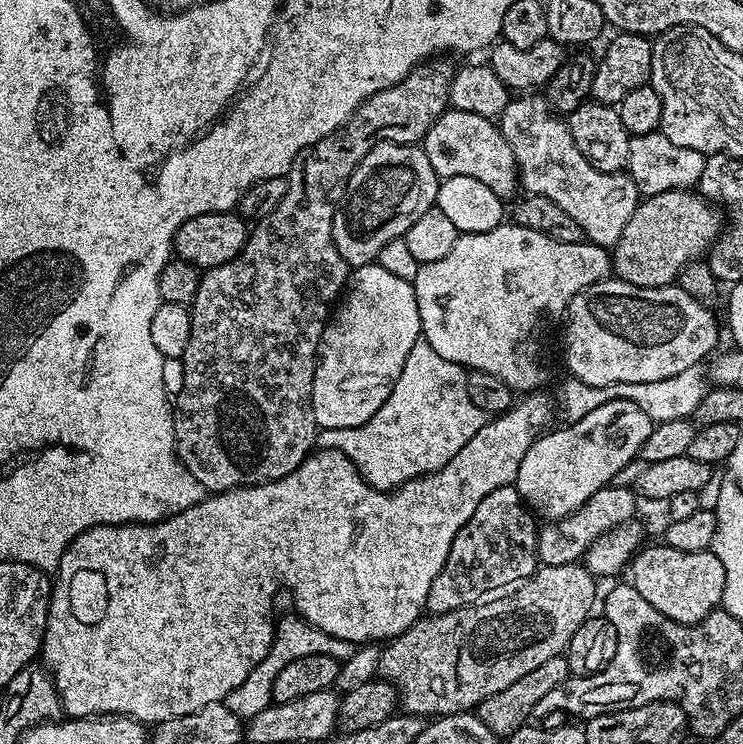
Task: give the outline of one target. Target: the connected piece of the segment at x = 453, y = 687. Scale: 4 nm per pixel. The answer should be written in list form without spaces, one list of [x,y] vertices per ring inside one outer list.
[[[577,562],[567,564],[566,566],[550,566],[549,564],[545,564],[537,567],[536,573],[533,576],[519,581],[507,594],[500,594],[495,598],[485,599],[483,602],[469,604],[466,608],[425,615],[423,618],[417,620],[416,623],[411,624],[402,635],[395,637],[385,647],[389,647],[385,652],[381,651],[379,653],[379,679],[387,681],[392,685],[398,697],[399,707],[405,713],[414,716],[435,718],[475,709],[486,698],[490,698],[490,694],[498,694],[498,690],[506,690],[506,686],[510,686],[513,682],[518,682],[518,678],[530,674],[530,670],[542,666],[542,662],[547,662],[549,658],[561,655],[567,649],[570,638],[574,638],[574,630],[578,630],[578,626],[582,626],[582,622],[586,622],[588,617],[593,615],[594,608],[592,608],[592,603],[596,600],[596,584],[598,584],[597,577],[593,576],[584,567],[583,563]]]

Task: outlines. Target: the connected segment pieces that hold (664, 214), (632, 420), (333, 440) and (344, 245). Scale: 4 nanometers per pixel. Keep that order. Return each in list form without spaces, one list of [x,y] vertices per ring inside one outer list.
[[[692,190],[644,196],[630,214],[622,238],[610,249],[610,268],[615,279],[639,288],[666,288],[684,269],[684,263],[703,257],[718,235],[713,207]]]
[[[611,400],[586,414],[582,418],[565,423],[565,428],[556,428],[545,436],[537,435],[532,444],[526,450],[526,458],[522,458],[522,466],[518,466],[518,478],[514,487],[520,491],[525,505],[534,510],[537,517],[545,516],[548,522],[561,520],[569,516],[590,494],[609,487],[614,474],[626,466],[626,462],[637,459],[640,455],[642,442],[650,438],[654,421],[642,411],[634,402],[629,400]]]
[[[418,339],[378,414],[362,426],[323,429],[318,436],[319,447],[346,454],[372,488],[391,490],[427,472],[437,472],[486,423],[485,412],[478,410],[466,394],[467,377],[461,364],[442,358],[434,346]]]
[[[375,144],[349,178],[344,187],[344,199],[339,201],[332,219],[332,237],[338,254],[342,254],[344,261],[352,268],[373,263],[386,242],[404,238],[414,222],[433,208],[440,182],[441,177],[437,176],[434,166],[430,166],[430,158],[426,158],[423,147],[414,144]]]

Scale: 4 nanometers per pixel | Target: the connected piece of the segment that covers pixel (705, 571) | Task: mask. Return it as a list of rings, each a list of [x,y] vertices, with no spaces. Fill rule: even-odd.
[[[663,542],[657,544],[657,548],[641,547],[632,557],[630,561],[632,588],[638,590],[638,594],[642,594],[642,598],[646,598],[646,602],[654,606],[654,610],[666,614],[666,618],[679,624],[697,624],[702,618],[706,618],[706,614],[719,609],[724,598],[726,572],[722,570],[722,562],[718,562],[716,555],[710,550],[687,552],[686,550],[674,550]]]

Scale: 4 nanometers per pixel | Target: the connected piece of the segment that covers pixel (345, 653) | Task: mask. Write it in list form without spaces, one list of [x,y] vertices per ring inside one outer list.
[[[291,615],[286,617],[281,624],[279,621],[275,625],[270,650],[262,658],[262,662],[258,662],[258,666],[254,666],[254,670],[250,670],[246,682],[242,682],[242,686],[238,686],[238,690],[230,690],[228,697],[222,701],[233,714],[240,717],[241,721],[247,722],[251,716],[262,714],[262,710],[268,708],[272,700],[272,683],[274,678],[278,678],[278,670],[282,670],[282,666],[286,666],[303,656],[313,656],[314,654],[322,654],[343,662],[350,659],[358,649],[357,645],[339,640],[322,630],[312,627],[307,620],[299,615]]]

